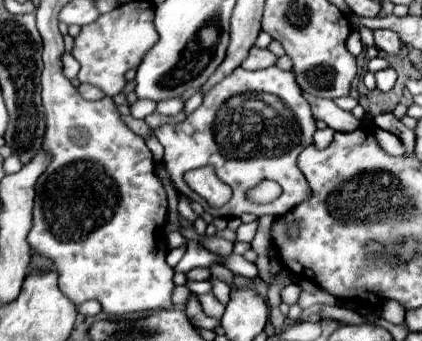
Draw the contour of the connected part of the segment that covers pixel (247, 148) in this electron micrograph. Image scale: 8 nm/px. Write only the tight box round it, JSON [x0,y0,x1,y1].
[155,66,317,218]

